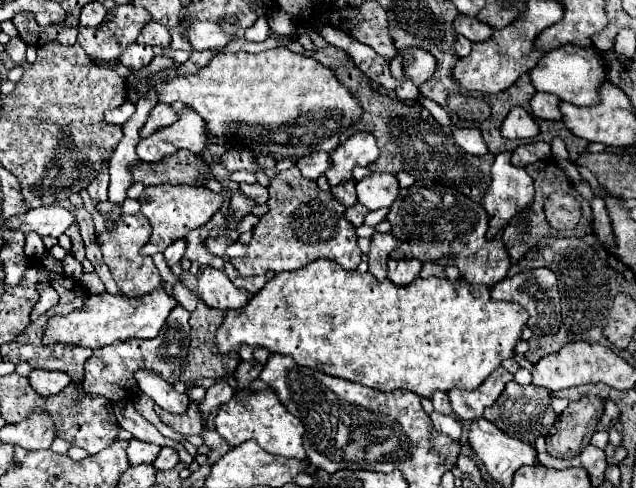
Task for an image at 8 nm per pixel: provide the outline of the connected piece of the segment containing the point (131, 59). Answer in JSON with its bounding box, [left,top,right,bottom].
[119,44,153,72]

